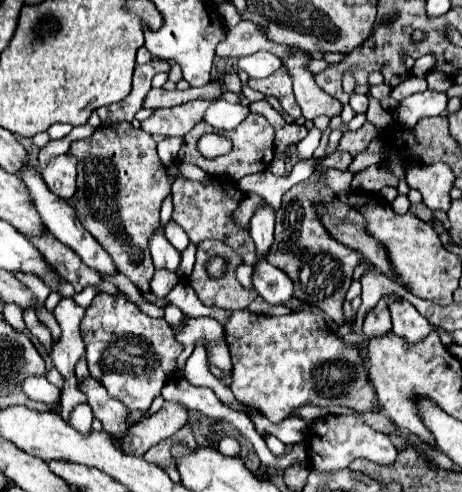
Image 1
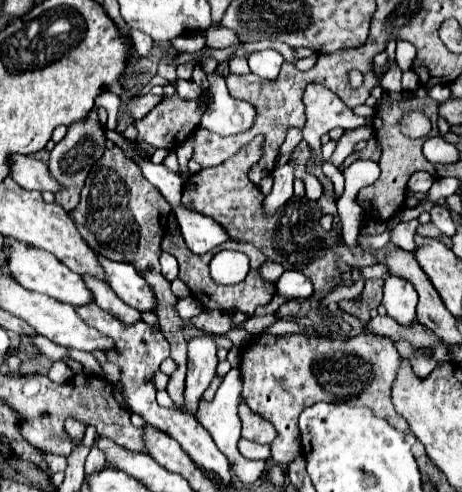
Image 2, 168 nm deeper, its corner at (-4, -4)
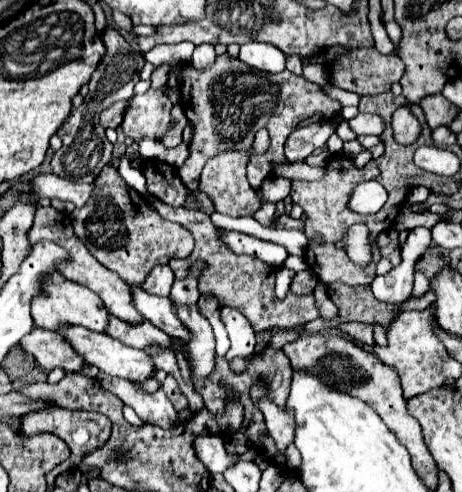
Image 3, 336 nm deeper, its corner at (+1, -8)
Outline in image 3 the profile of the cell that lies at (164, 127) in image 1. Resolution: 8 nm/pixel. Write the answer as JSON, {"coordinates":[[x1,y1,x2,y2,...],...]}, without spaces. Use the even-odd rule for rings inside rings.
{"coordinates":[[151,88,147,94,135,94,121,124,123,134,129,136,135,144,139,144,143,138,161,140,163,132,173,128,171,108,173,104,163,90]]}

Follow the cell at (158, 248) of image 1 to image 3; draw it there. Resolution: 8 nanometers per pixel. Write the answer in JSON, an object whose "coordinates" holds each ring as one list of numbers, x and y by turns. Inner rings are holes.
{"coordinates":[[155,266,141,288,145,288,149,294,169,296,171,284,173,284,173,270,169,266]]}

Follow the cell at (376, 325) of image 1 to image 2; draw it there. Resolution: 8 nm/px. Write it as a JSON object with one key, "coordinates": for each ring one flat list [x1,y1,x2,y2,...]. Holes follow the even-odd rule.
{"coordinates":[[262,334,256,336,250,346,246,346,242,354,240,372,244,372,244,390,242,398,250,406,252,412,260,414,262,418,270,420,278,432,274,442,270,444,270,456,278,464,290,464,292,460,302,454,300,429,298,419,302,408,308,408,314,402,334,402,334,404,354,404,354,406,368,406,374,410,374,414,388,420,396,430,408,432,408,422,398,416,392,404,392,384,396,380,396,372,400,368,400,356,394,348,394,340,378,336,378,334,360,334,348,340,342,338,308,338,304,334,286,334,286,336,270,336]]}

